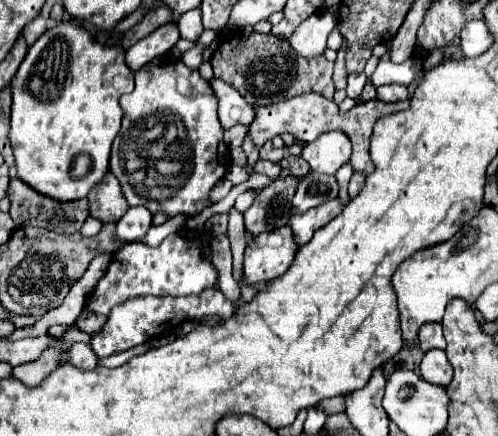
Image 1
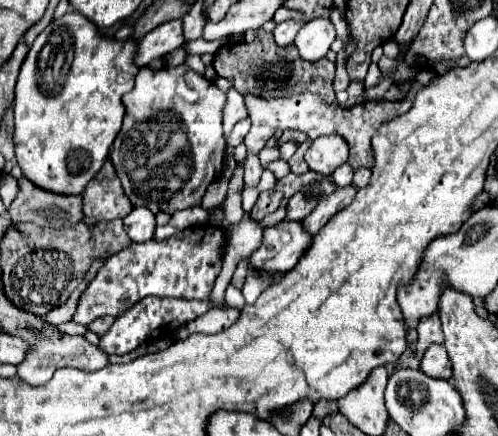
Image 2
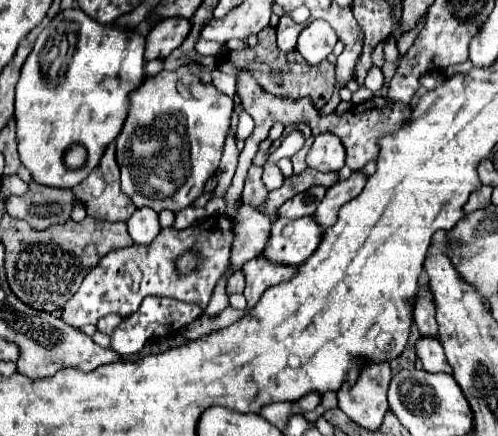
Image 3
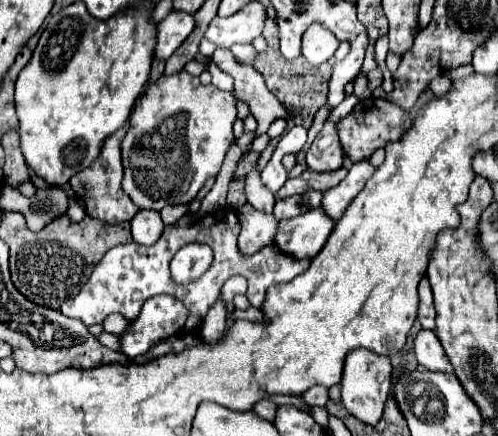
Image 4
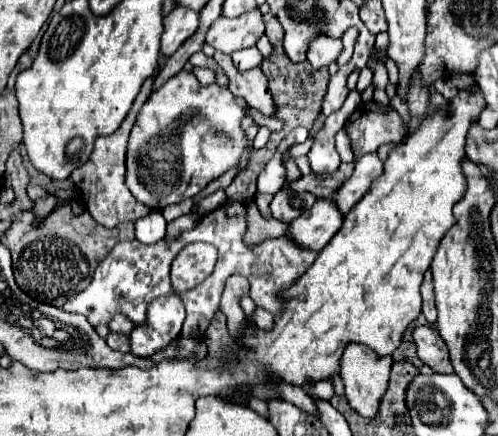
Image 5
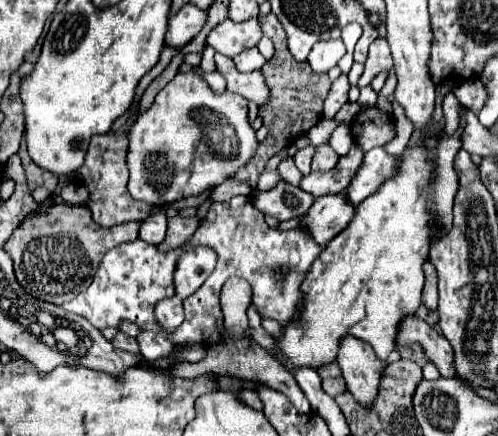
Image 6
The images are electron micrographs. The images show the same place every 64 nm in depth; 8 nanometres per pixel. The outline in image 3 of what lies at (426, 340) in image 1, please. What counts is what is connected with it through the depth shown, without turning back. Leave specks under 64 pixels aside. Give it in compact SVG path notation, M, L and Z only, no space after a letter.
M422 284L418 290L418 300L416 300L416 308L414 308L414 322L420 328L420 334L428 334L428 336L436 336L438 334L438 326L436 326L436 318L434 318L434 300L432 300L432 292L428 288L428 284Z

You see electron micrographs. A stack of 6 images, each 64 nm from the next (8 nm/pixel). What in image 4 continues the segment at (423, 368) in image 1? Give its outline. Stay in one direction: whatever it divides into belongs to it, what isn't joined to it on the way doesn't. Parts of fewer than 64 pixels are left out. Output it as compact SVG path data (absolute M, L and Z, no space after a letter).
M420 330L416 334L414 344L416 344L414 346L416 360L420 366L432 372L452 372L452 364L434 330Z

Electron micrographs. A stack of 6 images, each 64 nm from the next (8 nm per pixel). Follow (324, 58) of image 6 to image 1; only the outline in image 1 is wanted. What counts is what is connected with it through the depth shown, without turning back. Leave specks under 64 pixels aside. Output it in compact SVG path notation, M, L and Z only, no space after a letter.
M318 12L312 14L288 40L290 46L298 52L298 56L322 56L324 50L328 48L328 36L336 28L336 20L332 12Z

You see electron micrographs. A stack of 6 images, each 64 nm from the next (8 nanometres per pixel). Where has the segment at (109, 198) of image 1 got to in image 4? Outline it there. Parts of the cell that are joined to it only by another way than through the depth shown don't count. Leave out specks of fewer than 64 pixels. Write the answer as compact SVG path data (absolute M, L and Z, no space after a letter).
M126 122L120 130L116 130L112 136L108 136L108 140L104 140L104 144L100 148L100 156L88 168L84 168L84 172L72 176L72 180L70 180L76 196L82 198L82 202L84 202L86 214L92 216L92 218L96 218L96 220L102 220L106 224L128 222L138 212L136 204L132 204L132 200L128 200L128 194L120 186L122 174L124 174L120 144L122 144L122 138L128 132L128 126L130 126L130 122Z

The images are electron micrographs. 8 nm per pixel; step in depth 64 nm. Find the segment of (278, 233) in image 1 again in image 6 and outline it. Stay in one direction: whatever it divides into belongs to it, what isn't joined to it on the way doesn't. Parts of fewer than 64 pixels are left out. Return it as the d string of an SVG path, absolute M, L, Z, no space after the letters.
M342 192L336 196L320 196L308 210L302 226L308 228L320 246L326 246L334 236L340 234L340 230L350 224L354 214L356 206L352 206Z

